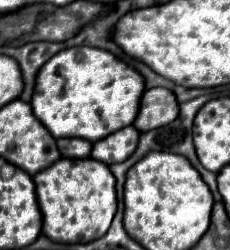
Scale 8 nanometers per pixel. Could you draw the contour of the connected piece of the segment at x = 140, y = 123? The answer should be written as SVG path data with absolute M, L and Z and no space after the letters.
M149 88L141 96L139 114L133 122L133 126L139 132L147 132L153 128L161 128L177 118L177 100L175 94L167 88Z

